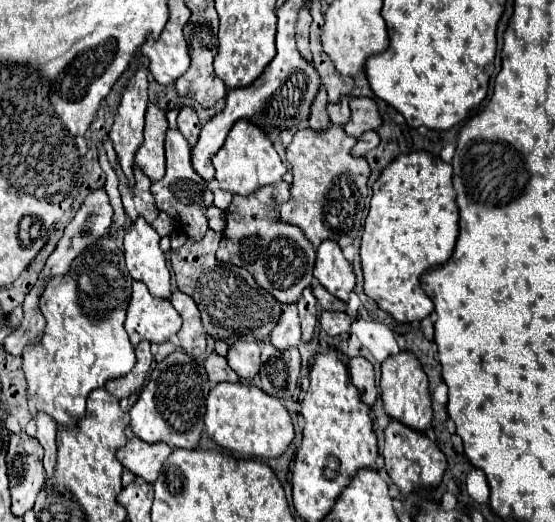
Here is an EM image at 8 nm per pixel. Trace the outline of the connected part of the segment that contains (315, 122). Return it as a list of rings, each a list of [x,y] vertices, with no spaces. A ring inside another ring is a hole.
[[[319,87],[313,103],[311,103],[311,115],[309,115],[309,127],[319,131],[319,129],[327,129],[329,117],[327,117],[327,93],[323,87]]]

